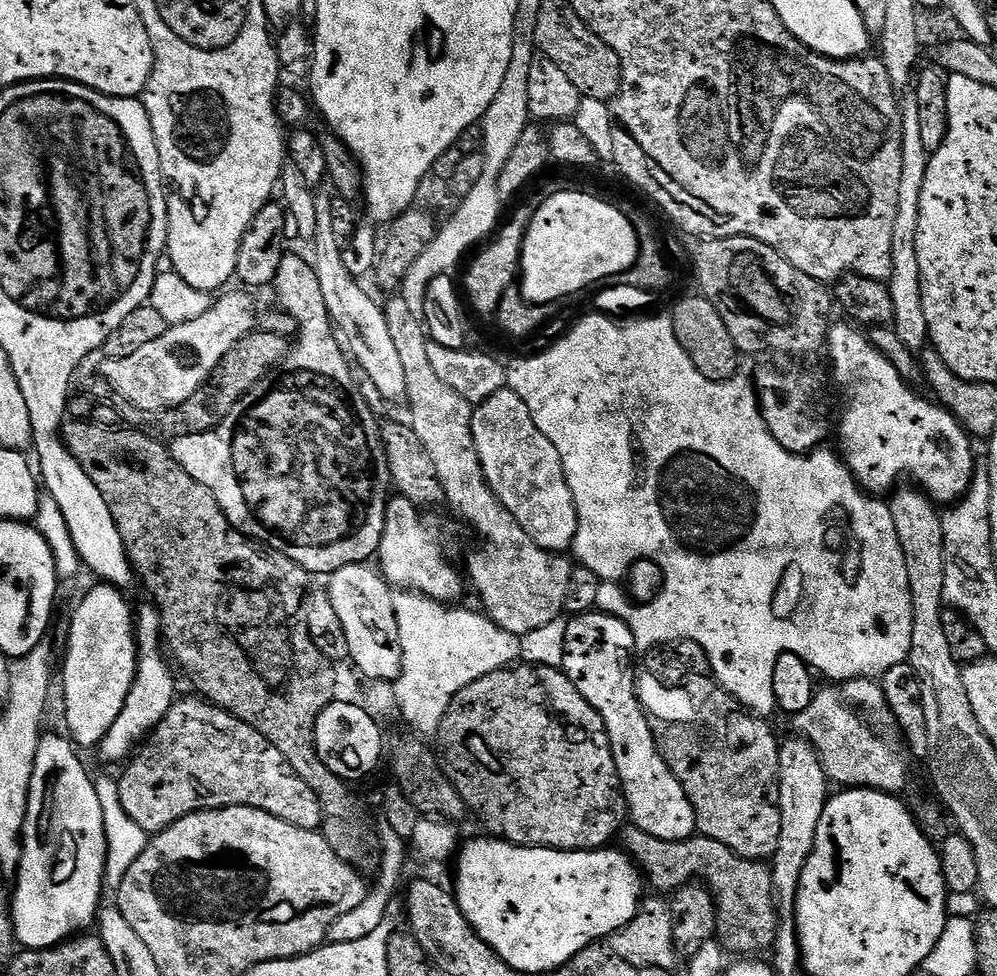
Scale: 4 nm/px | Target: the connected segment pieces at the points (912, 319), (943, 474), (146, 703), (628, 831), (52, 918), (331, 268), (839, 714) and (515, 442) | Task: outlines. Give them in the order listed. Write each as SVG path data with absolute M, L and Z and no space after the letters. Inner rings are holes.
M908 94L901 101L903 118L902 175L898 190L898 213L894 220L893 245L891 246L891 278L886 282L894 303L892 327L908 349L918 352L927 347L928 327L922 308L921 274L918 270L917 228L918 204L921 201L922 183L928 169L930 154L922 143L921 116L917 98Z
M847 322L848 324L833 323L828 329L828 338L826 341L826 353L832 359L832 372L836 375L836 384L844 391L844 413L840 416L840 444L844 447L842 451L842 459L848 465L848 469L852 471L852 477L856 483L869 494L885 494L891 493L893 489L901 483L903 476L909 476L911 483L920 491L925 492L932 500L932 503L937 506L951 506L960 500L968 492L968 487L972 484L972 474L976 471L978 463L977 457L972 457L972 444L974 444L973 437L968 435L968 431L962 427L958 421L950 415L950 413L939 404L933 402L931 399L923 400L918 393L912 389L909 381L905 380L903 376L898 374L898 370L890 361L884 357L883 354L873 346L871 339L867 335L864 336L859 327L855 323Z
M147 607L141 612L139 609L134 620L138 649L134 686L122 706L122 714L118 714L118 718L114 718L114 726L110 726L106 738L98 745L98 753L100 752L101 758L109 760L112 764L118 763L119 760L127 761L137 751L141 741L163 722L166 714L178 699L176 680L172 677L171 670L168 669L169 661L166 659L166 652L162 647L160 614L155 607ZM164 656L166 661L164 661Z
M634 823L621 831L618 840L623 851L635 860L643 879L660 891L657 893L671 894L683 884L693 882L706 885L716 899L715 939L725 953L737 952L737 957L752 958L764 954L760 952L767 953L775 945L781 919L772 890L772 870L767 863L742 858L709 836L697 834L689 840L654 838L654 834L646 834Z
M45 731L38 742L38 754L34 754L34 762L32 763L32 777L30 778L30 794L28 795L28 810L26 812L26 822L24 823L23 838L23 856L20 859L20 866L14 873L16 879L16 892L11 893L13 904L13 920L16 926L16 939L25 949L39 950L41 948L54 948L57 944L63 944L64 941L73 939L77 934L83 933L85 930L97 923L98 913L102 907L100 899L106 891L105 874L108 865L108 843L106 842L106 826L102 818L102 804L98 800L98 792L95 790L96 781L93 774L84 769L84 764L80 761L81 753L78 751L77 745L73 743L67 735L59 736L56 732Z
M326 190L316 192L314 214L316 215L316 260L314 267L318 274L318 283L322 286L322 298L326 302L328 317L335 331L342 337L351 359L358 365L359 371L368 375L370 383L386 400L396 402L406 398L406 373L402 371L402 361L394 342L390 338L390 326L386 326L386 314L383 307L363 288L361 281L346 270L344 248L334 238L333 193Z
M861 678L843 681L839 687L821 687L810 706L791 717L792 728L796 731L793 733L807 740L820 755L824 772L833 785L900 794L910 784L909 757L896 725L896 715L890 710L889 697L884 697L885 689L876 684L879 683L875 679Z
M506 386L473 407L472 433L486 482L490 490L494 490L498 502L518 518L518 526L522 526L538 546L547 552L567 553L578 530L574 498L558 450L554 450L554 442L534 426L526 402Z

